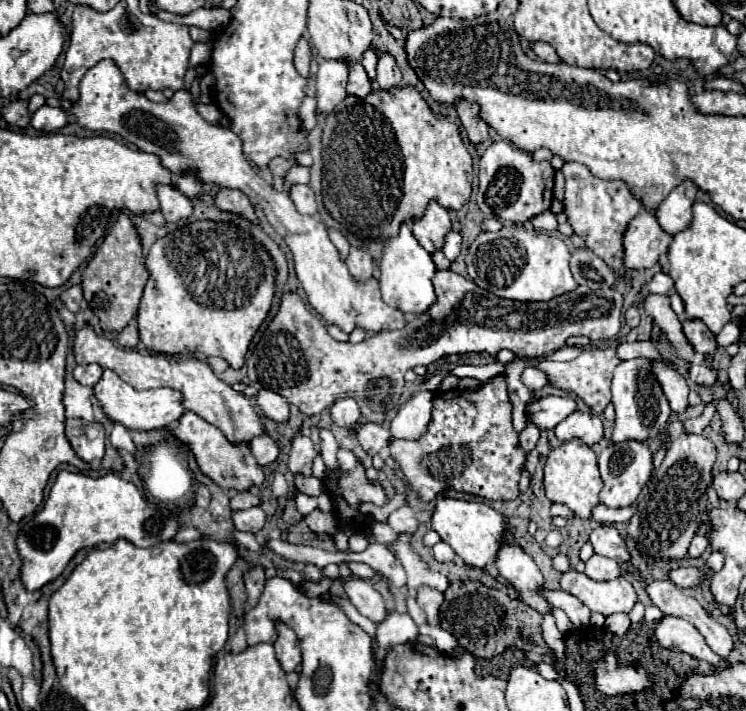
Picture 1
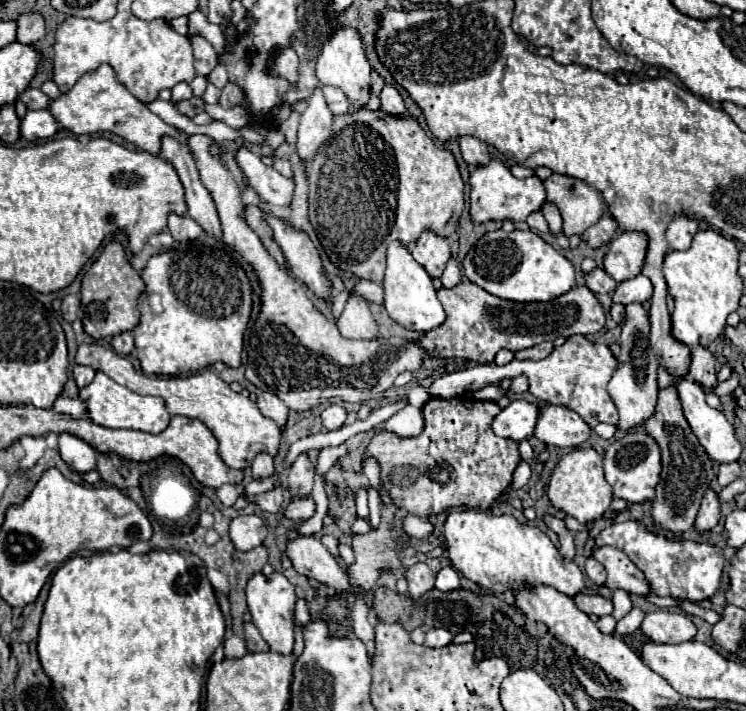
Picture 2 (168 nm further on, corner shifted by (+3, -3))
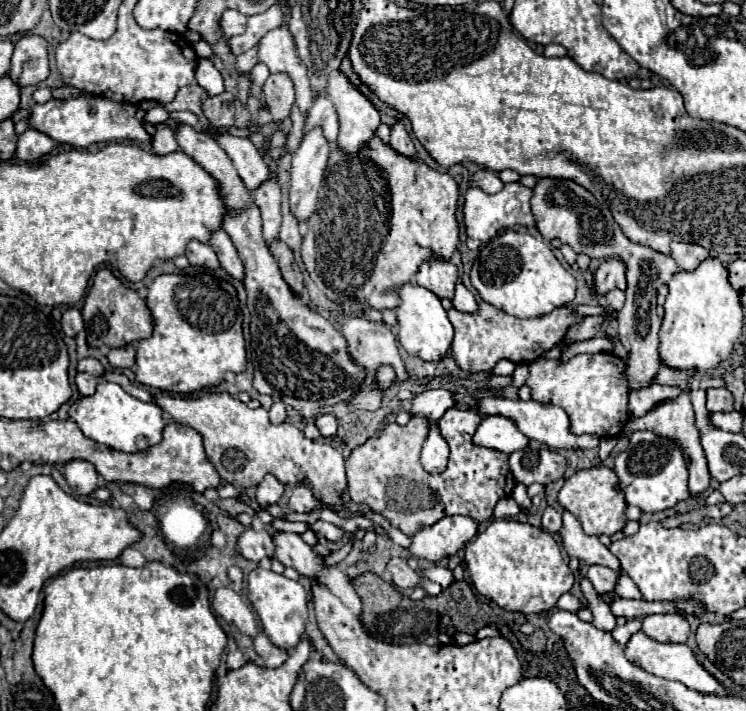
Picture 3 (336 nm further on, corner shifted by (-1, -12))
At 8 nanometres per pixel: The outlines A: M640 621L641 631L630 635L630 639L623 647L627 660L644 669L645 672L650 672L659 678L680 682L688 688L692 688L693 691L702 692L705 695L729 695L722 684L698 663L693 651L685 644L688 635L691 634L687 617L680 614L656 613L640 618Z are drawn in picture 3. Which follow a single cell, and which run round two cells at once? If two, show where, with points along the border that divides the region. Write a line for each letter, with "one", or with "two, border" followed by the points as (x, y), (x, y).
A: two, border (641, 631), (658, 641), (684, 643)

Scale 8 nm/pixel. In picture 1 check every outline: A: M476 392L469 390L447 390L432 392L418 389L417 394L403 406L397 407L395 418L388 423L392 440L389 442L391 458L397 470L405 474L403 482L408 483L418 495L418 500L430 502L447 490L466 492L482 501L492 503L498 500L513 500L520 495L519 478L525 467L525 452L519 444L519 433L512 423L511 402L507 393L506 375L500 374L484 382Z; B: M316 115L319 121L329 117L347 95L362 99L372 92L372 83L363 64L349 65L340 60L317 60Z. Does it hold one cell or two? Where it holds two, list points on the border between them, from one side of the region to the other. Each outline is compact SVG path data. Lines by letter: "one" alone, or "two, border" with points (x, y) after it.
A: two, border (434, 395), (432, 397), (430, 419), (423, 433), (416, 439), (392, 439)
B: two, border (350, 65), (345, 85), (345, 92), (347, 94)

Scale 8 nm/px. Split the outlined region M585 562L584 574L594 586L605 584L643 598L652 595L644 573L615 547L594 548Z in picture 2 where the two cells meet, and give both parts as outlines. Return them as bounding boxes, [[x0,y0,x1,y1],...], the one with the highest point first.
[[591,546,652,598],[584,557,607,586]]

